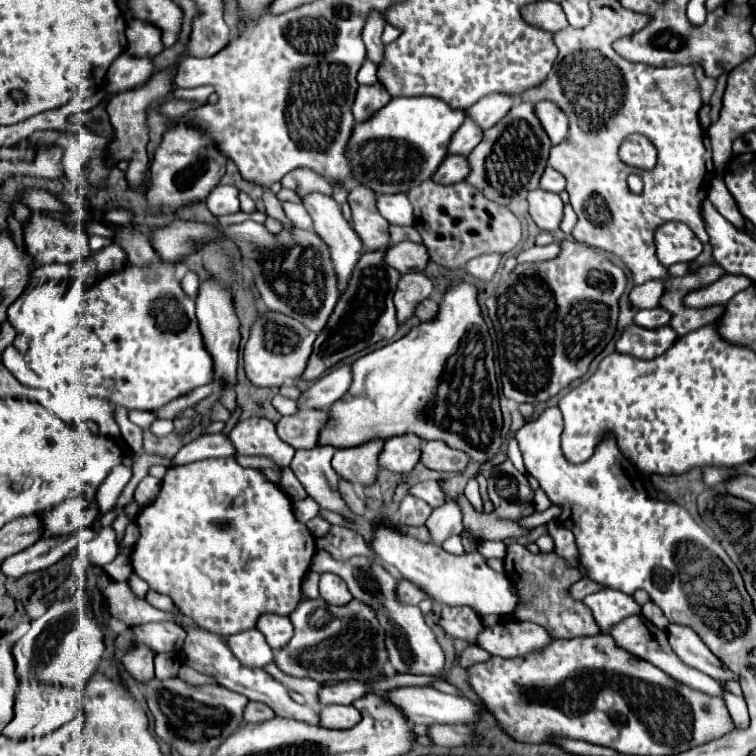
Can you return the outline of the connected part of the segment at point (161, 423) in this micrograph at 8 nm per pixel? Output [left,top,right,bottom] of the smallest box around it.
[151,419,175,437]

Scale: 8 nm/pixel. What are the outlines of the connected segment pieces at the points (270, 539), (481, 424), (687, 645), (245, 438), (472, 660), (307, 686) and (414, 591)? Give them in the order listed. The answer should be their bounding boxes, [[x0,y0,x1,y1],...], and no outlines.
[[131,457,317,637],[319,279,503,461],[667,625,739,683],[227,417,295,467],[459,645,491,667],[264,662,321,695],[395,579,427,605]]

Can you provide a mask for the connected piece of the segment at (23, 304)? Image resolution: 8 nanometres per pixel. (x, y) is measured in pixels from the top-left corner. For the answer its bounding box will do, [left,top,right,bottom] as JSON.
[7,281,67,339]

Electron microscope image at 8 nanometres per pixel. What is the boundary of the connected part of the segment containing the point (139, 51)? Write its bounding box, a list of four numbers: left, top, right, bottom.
[127,19,163,57]

